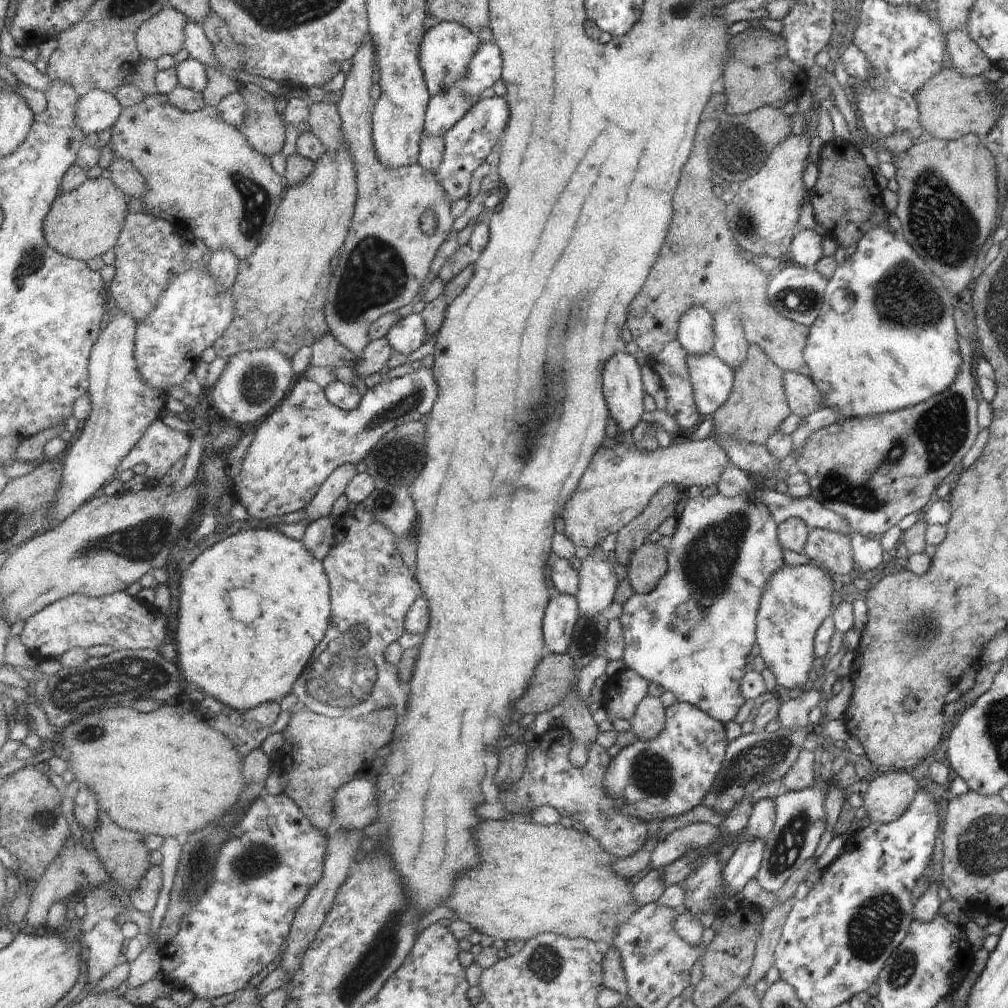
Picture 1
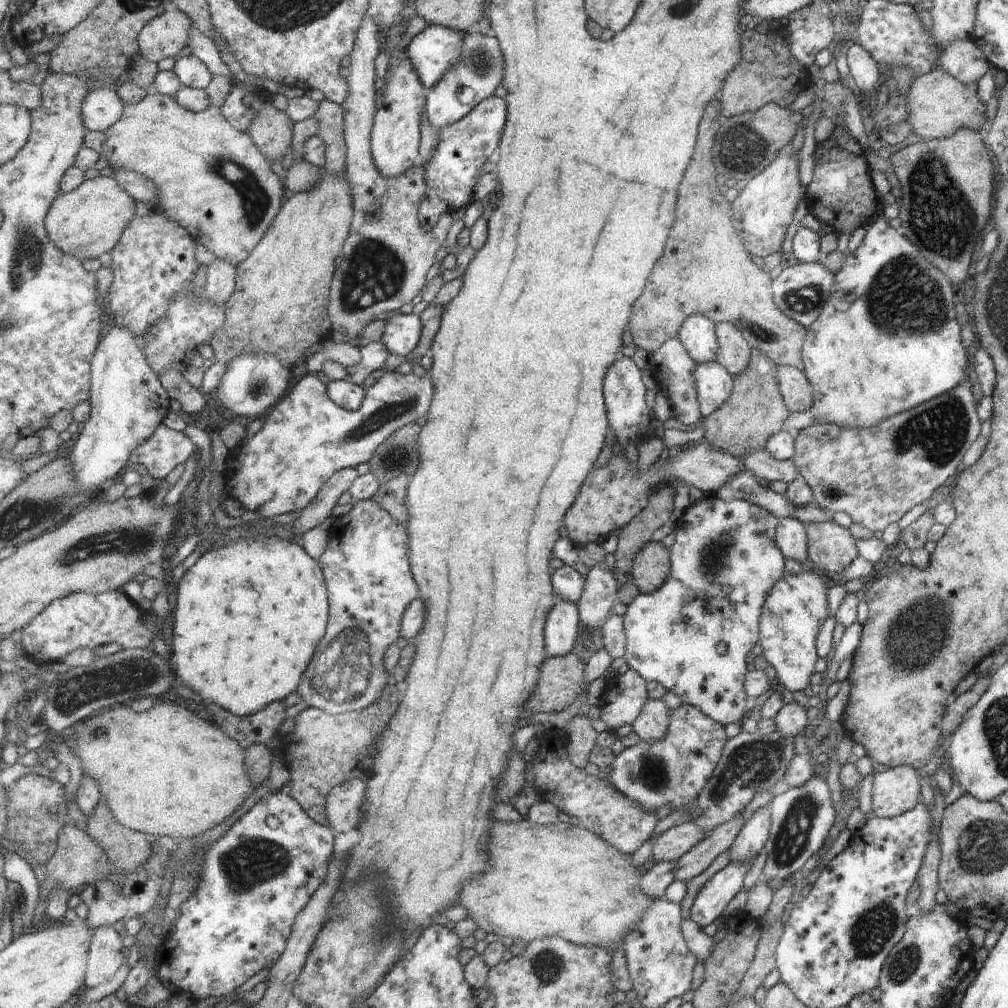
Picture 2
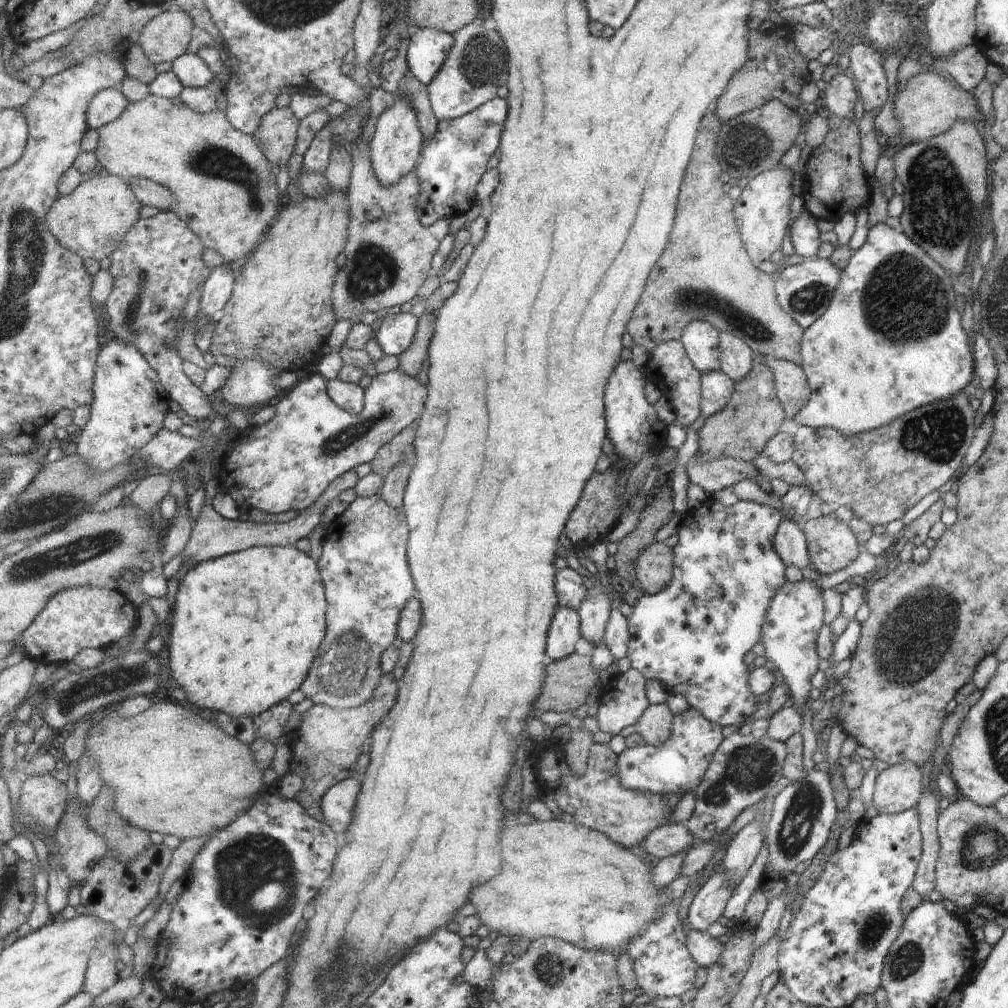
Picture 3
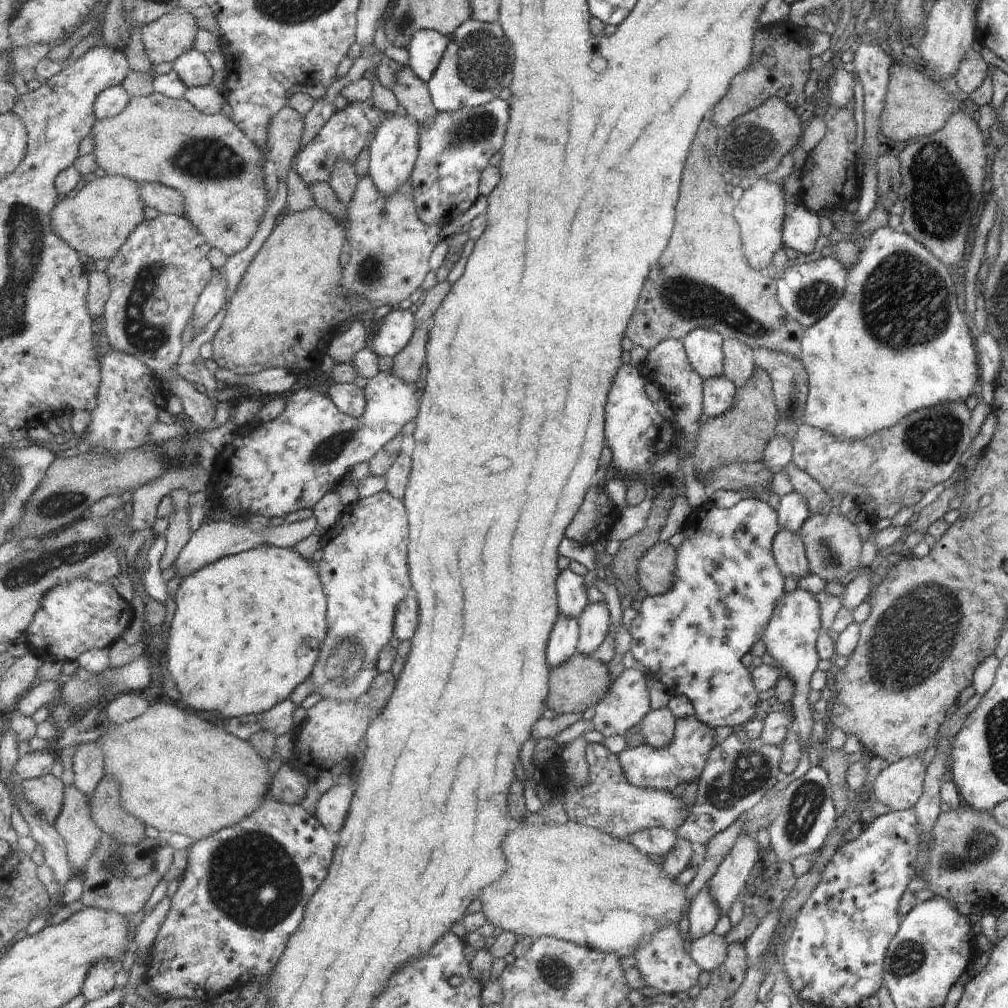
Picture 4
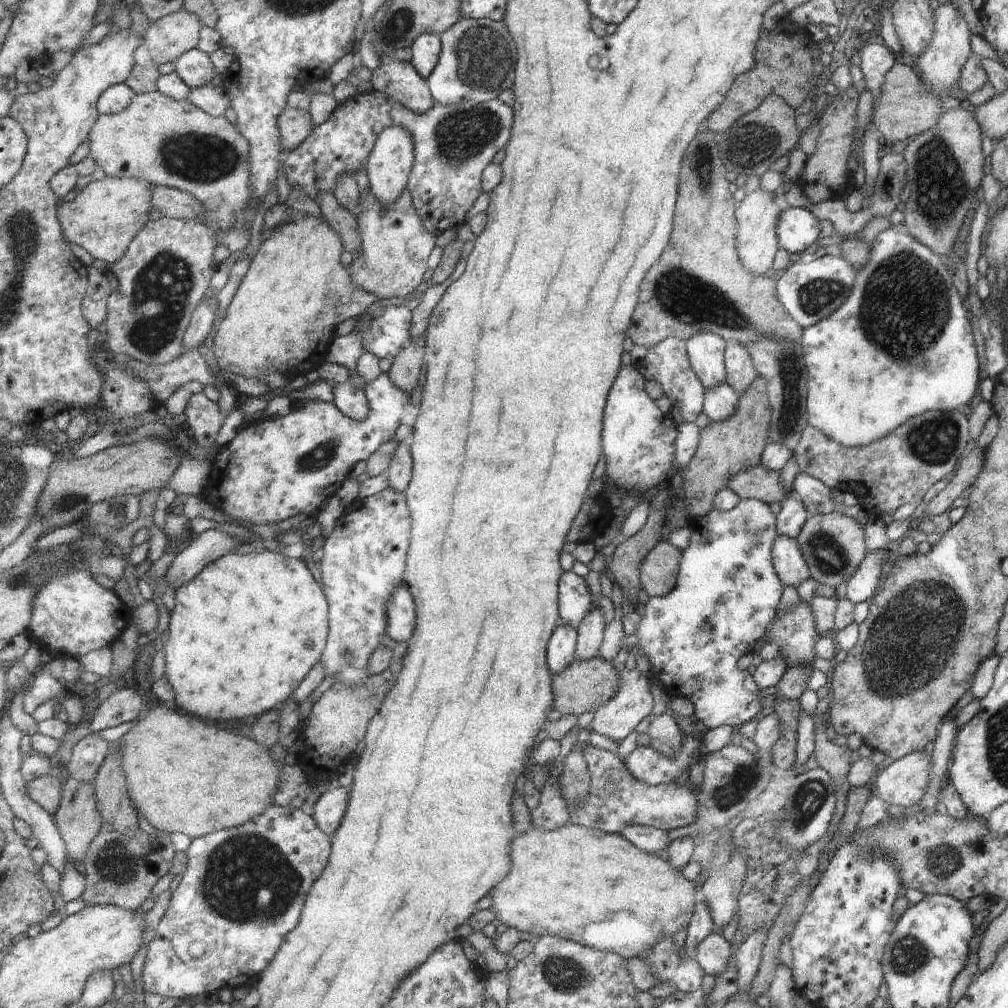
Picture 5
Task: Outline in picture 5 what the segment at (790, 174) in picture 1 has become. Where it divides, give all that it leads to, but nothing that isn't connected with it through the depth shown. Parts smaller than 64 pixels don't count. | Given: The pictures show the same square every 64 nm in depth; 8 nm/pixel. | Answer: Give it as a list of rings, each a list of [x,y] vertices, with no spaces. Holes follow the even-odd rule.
[[[758,186],[754,191],[747,191],[742,201],[735,205],[736,231],[734,234],[734,247],[736,257],[742,263],[742,267],[755,277],[771,274],[770,266],[775,251],[778,249],[774,228],[777,213],[781,210],[783,204],[781,198],[773,196],[773,192],[765,192]]]

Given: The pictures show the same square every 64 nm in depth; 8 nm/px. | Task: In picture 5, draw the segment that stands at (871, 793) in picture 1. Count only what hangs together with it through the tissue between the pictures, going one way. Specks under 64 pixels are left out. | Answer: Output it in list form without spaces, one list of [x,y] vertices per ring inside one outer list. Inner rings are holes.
[[[924,750],[913,751],[879,768],[871,788],[889,804],[907,808],[920,802],[930,773],[930,756]]]

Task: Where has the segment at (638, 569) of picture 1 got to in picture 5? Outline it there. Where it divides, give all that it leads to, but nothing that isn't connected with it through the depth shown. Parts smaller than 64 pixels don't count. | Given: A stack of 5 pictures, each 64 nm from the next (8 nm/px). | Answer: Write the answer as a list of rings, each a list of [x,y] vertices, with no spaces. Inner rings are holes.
[[[668,540],[661,542],[647,555],[640,566],[640,579],[651,597],[666,597],[676,588],[684,554]]]

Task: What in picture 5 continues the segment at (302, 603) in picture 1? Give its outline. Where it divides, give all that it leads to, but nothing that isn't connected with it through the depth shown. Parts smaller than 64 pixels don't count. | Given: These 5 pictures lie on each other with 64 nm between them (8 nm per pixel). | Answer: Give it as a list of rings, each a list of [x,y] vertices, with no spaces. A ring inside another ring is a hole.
[[[257,547],[240,552],[231,552],[208,564],[189,584],[182,586],[175,595],[173,614],[165,628],[165,675],[175,694],[175,704],[187,713],[202,719],[245,720],[256,719],[263,713],[279,708],[285,703],[307,678],[309,672],[321,662],[330,635],[330,604],[325,591],[313,578],[311,570],[303,559],[289,557],[279,551],[279,547],[261,551]]]

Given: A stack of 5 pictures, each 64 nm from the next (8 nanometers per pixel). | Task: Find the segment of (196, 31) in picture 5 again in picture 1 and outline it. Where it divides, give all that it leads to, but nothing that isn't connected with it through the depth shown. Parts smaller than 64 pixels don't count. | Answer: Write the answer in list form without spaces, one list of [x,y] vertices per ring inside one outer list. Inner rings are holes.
[[[169,6],[151,17],[137,34],[137,44],[142,57],[155,61],[166,55],[174,55],[185,47],[185,26],[188,17]]]

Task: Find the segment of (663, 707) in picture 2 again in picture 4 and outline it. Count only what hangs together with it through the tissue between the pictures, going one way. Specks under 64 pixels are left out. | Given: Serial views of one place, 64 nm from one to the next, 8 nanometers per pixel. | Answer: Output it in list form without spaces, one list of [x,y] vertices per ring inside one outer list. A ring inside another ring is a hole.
[[[668,707],[652,709],[641,723],[641,732],[646,736],[647,744],[658,749],[667,748],[676,739],[677,719]]]

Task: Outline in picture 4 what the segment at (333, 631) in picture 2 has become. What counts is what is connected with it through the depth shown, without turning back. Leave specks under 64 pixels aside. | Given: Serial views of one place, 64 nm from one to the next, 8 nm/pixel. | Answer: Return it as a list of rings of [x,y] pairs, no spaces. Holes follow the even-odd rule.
[[[387,490],[360,498],[346,507],[339,522],[348,523],[333,528],[333,532],[338,535],[324,546],[323,558],[317,562],[317,571],[328,596],[329,632],[311,677],[314,678],[316,690],[321,692],[321,698],[332,698],[346,703],[346,700],[355,700],[364,695],[380,674],[376,662],[380,652],[385,650],[394,636],[398,604],[402,603],[407,595],[414,595],[414,590],[407,566],[410,522],[404,499],[394,497]]]

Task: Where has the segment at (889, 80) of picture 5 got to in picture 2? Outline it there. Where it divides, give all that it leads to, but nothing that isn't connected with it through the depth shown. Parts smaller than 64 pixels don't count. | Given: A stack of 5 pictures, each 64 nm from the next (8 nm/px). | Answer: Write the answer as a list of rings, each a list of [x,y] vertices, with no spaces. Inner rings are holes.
[[[936,68],[910,82],[909,90],[905,94],[905,106],[905,122],[909,124],[911,133],[924,141],[949,138],[963,129],[978,133],[981,124],[986,120],[985,104],[977,98],[977,82],[964,86],[947,72]]]

